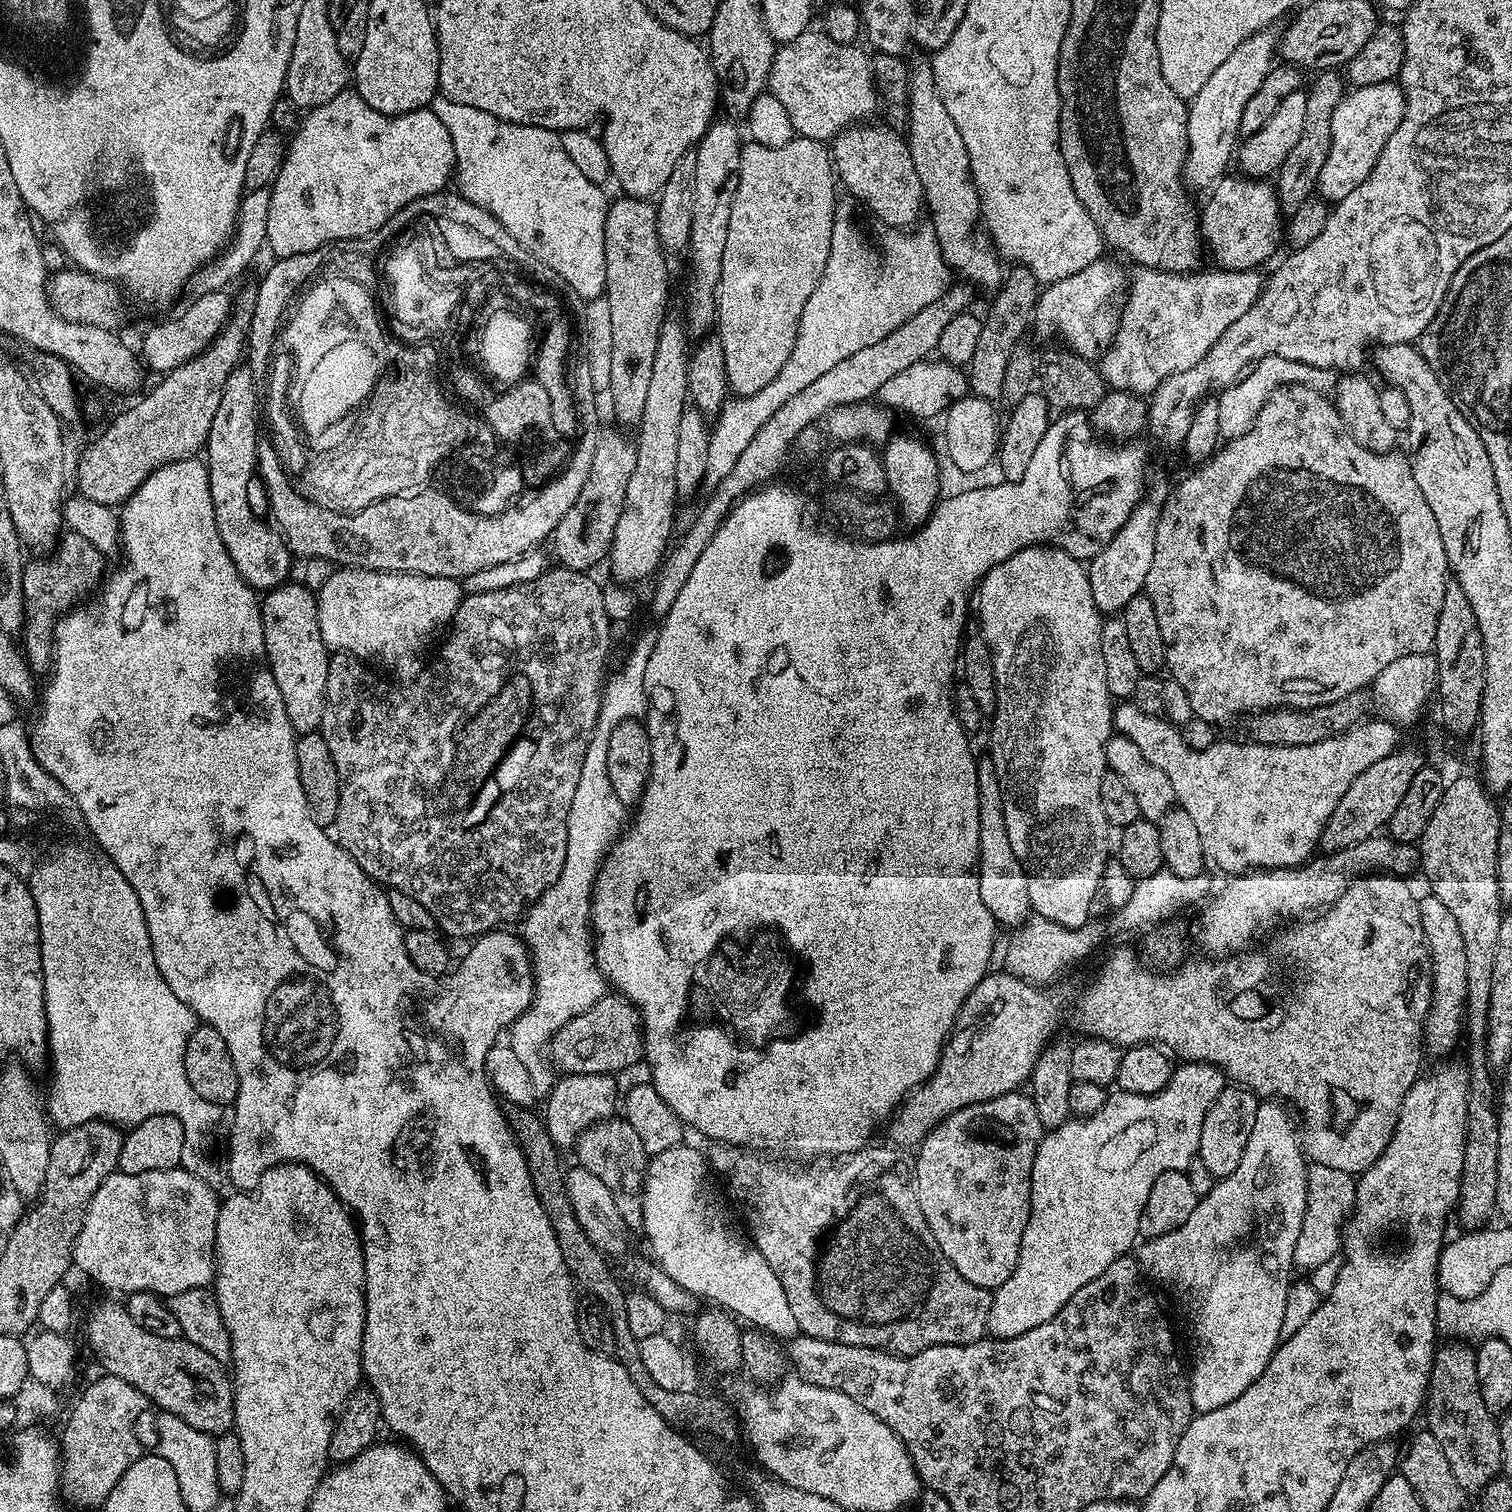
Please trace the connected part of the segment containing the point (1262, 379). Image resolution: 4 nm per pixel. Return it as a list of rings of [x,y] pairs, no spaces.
[[[1267,356],[1258,361],[1253,368],[1243,376],[1235,388],[1226,388],[1218,396],[1218,430],[1225,441],[1240,438],[1254,426],[1258,418],[1258,410],[1266,406],[1270,394],[1284,384],[1305,384],[1308,388],[1328,390],[1335,385],[1338,379],[1335,371],[1326,368],[1306,366],[1302,362],[1294,362],[1290,358]]]

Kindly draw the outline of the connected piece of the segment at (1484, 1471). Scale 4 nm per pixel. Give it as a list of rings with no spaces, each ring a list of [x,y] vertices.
[[[1444,1342],[1436,1349],[1436,1357],[1432,1363],[1432,1373],[1428,1383],[1426,1397],[1426,1416],[1428,1412],[1427,1431],[1438,1438],[1438,1446],[1442,1454],[1446,1454],[1446,1462],[1450,1462],[1450,1470],[1454,1470],[1454,1478],[1458,1478],[1458,1486],[1462,1486],[1469,1494],[1479,1493],[1491,1480],[1502,1472],[1502,1438],[1497,1417],[1482,1402],[1482,1390],[1478,1390],[1478,1366],[1476,1365],[1476,1348],[1464,1342]]]

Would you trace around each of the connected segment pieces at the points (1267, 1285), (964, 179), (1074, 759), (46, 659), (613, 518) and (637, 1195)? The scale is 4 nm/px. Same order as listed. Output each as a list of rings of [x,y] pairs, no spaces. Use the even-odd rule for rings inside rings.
[[[1280,1102],[1261,1103],[1258,1118],[1254,1118],[1254,1130],[1250,1134],[1250,1142],[1246,1142],[1246,1150],[1242,1150],[1242,1162],[1238,1162],[1234,1174],[1217,1179],[1213,1189],[1205,1196],[1197,1199],[1194,1214],[1190,1214],[1190,1218],[1186,1218],[1186,1222],[1182,1222],[1182,1226],[1178,1230],[1174,1230],[1170,1234],[1145,1239],[1143,1241],[1144,1245],[1141,1243],[1135,1249],[1134,1255],[1139,1260],[1145,1277],[1152,1282],[1157,1280],[1166,1291],[1172,1292],[1173,1298],[1184,1307],[1184,1312],[1188,1315],[1189,1322],[1192,1323],[1192,1336],[1196,1339],[1196,1361],[1193,1362],[1192,1368],[1190,1364],[1188,1389],[1190,1390],[1192,1407],[1197,1413],[1218,1410],[1222,1406],[1234,1402],[1234,1398],[1243,1394],[1259,1378],[1262,1370],[1266,1370],[1270,1358],[1282,1343],[1280,1331],[1282,1330],[1282,1318],[1286,1309],[1286,1294],[1290,1285],[1288,1275],[1294,1272],[1292,1262],[1294,1246],[1298,1243],[1298,1230],[1302,1230],[1302,1218],[1306,1214],[1308,1169],[1309,1165],[1306,1163],[1302,1140],[1298,1135],[1298,1124],[1293,1113]]]
[[[931,63],[912,64],[908,74],[908,131],[907,142],[914,158],[918,182],[924,187],[927,211],[932,211],[932,226],[944,263],[953,273],[961,272],[965,281],[981,288],[996,290],[1006,277],[1006,268],[1000,265],[1001,257],[995,247],[984,248],[976,237],[976,224],[981,223],[980,192],[972,180],[970,158],[958,126],[940,97]]]
[[[1032,544],[1029,548],[1018,550],[1010,558],[1006,558],[1006,562],[1002,562],[998,566],[994,566],[984,576],[978,585],[978,600],[980,596],[980,624],[978,630],[983,633],[986,642],[990,646],[990,654],[994,662],[994,678],[996,679],[996,711],[991,713],[992,720],[992,752],[990,759],[994,762],[994,770],[998,774],[998,786],[1002,794],[1002,810],[1006,814],[1006,835],[1010,837],[1010,847],[1014,849],[1014,854],[1018,858],[1018,862],[1022,862],[1022,866],[1026,870],[1026,878],[1030,886],[1030,902],[1032,903],[1032,912],[1042,918],[1050,918],[1050,922],[1058,922],[1058,926],[1066,928],[1081,928],[1089,920],[1093,919],[1092,903],[1098,900],[1100,892],[1100,879],[1104,873],[1104,868],[1108,865],[1110,853],[1108,853],[1108,832],[1110,833],[1110,825],[1106,818],[1106,813],[1102,810],[1102,778],[1104,777],[1108,763],[1106,762],[1106,754],[1104,747],[1106,742],[1114,734],[1114,700],[1108,694],[1106,686],[1106,662],[1102,662],[1102,614],[1098,610],[1098,606],[1094,606],[1094,594],[1090,590],[1090,578],[1088,577],[1087,567],[1081,561],[1075,560],[1070,554],[1066,554],[1066,550],[1061,548],[1053,548],[1050,544]]]
[[[65,531],[61,535],[49,560],[29,559],[22,574],[24,595],[24,627],[22,651],[33,673],[47,673],[54,655],[54,629],[56,621],[77,602],[83,601],[88,591],[99,589],[106,576],[106,558],[82,534]],[[75,600],[80,600],[76,601]],[[73,603],[73,604],[72,604]]]
[[[608,430],[596,441],[594,462],[590,464],[590,475],[586,478],[586,486],[582,486],[582,494],[578,494],[578,502],[570,506],[566,518],[558,522],[550,537],[550,545],[563,567],[575,572],[588,572],[595,564],[609,559],[614,538],[614,526],[618,526],[618,518],[622,514],[622,506],[626,502],[626,482],[630,482],[630,474],[634,474],[636,465],[636,445],[620,432]]]
[[[609,1118],[599,1124],[590,1126],[577,1138],[574,1145],[575,1163],[581,1168],[590,1170],[616,1196],[618,1214],[630,1230],[644,1227],[642,1216],[642,1195],[644,1190],[644,1173],[648,1170],[650,1155],[642,1148],[642,1141],[637,1131],[625,1118]]]

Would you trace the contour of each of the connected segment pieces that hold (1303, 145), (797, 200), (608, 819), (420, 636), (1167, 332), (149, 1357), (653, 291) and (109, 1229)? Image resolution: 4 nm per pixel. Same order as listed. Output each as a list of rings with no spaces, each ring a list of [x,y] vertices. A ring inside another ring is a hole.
[[[1324,70],[1312,85],[1306,88],[1306,118],[1302,125],[1302,134],[1295,144],[1294,150],[1286,154],[1286,162],[1282,162],[1279,172],[1274,176],[1276,197],[1280,200],[1280,211],[1285,217],[1292,216],[1302,202],[1306,202],[1316,192],[1318,174],[1326,162],[1326,154],[1330,152],[1330,118],[1334,118],[1334,106],[1344,96],[1346,80],[1339,71]]]
[[[796,136],[786,146],[771,148],[761,144],[745,143],[740,150],[740,181],[734,198],[734,210],[730,210],[730,230],[726,234],[726,250],[722,253],[722,274],[716,287],[716,318],[715,327],[722,342],[722,350],[726,354],[726,378],[728,387],[737,397],[749,396],[758,390],[762,390],[786,366],[786,358],[794,350],[794,342],[798,334],[798,322],[802,318],[802,310],[806,307],[806,301],[810,294],[818,286],[822,278],[822,270],[826,270],[826,258],[830,254],[830,238],[836,221],[836,188],[838,189],[838,177],[832,167],[832,157],[829,149],[819,140],[811,140],[805,136]]]
[[[655,631],[638,633],[624,665],[613,676],[611,673],[607,677],[600,698],[598,722],[594,726],[590,746],[586,746],[586,758],[582,758],[582,774],[578,774],[574,802],[570,802],[566,822],[566,862],[562,862],[562,874],[558,874],[558,882],[546,889],[522,917],[522,939],[528,948],[528,955],[532,957],[532,977],[536,989],[532,1004],[512,1023],[506,1044],[526,1066],[531,1085],[540,1098],[547,1097],[554,1087],[554,1068],[546,1055],[554,1034],[558,1034],[570,1018],[586,1014],[586,1010],[594,1007],[606,994],[606,978],[596,965],[592,943],[592,887],[600,865],[626,824],[626,805],[618,802],[618,794],[614,794],[614,789],[610,787],[606,746],[610,746],[610,734],[614,734],[614,726],[618,726],[618,722],[640,720],[648,715],[644,679],[646,662],[650,658],[650,650],[654,650],[655,641]]]
[[[340,566],[319,588],[316,598],[322,642],[328,647],[329,653],[348,652],[360,662],[376,659],[382,667],[389,668],[400,679],[397,681],[415,680],[422,671],[420,651],[443,624],[445,627],[451,621],[461,599],[462,584],[459,579],[423,576],[417,572],[375,572],[369,568]]]
[[[1137,267],[1120,309],[1120,324],[1107,352],[1099,357],[1100,377],[1109,389],[1151,394],[1166,378],[1190,370],[1254,306],[1265,277],[1256,270],[1220,268],[1216,272],[1163,272]]]
[[[96,1304],[88,1316],[88,1344],[96,1355],[96,1360],[101,1364],[103,1371],[114,1378],[122,1378],[122,1382],[130,1382],[134,1390],[144,1395],[145,1401],[157,1404],[160,1412],[169,1412],[194,1430],[202,1430],[213,1438],[233,1431],[236,1419],[234,1406],[236,1394],[234,1380],[229,1369],[214,1354],[206,1354],[202,1346],[194,1346],[194,1342],[183,1338],[158,1338],[158,1334],[150,1334],[150,1330],[142,1330],[134,1318],[130,1318],[127,1307],[120,1304]]]
[[[621,195],[620,200],[613,199],[608,206],[606,214],[606,230],[604,231],[604,253],[606,254],[606,286],[604,287],[603,299],[610,302],[610,331],[614,338],[614,350],[610,353],[610,390],[613,394],[613,414],[615,423],[639,425],[642,418],[642,409],[646,406],[646,397],[650,386],[650,377],[654,367],[654,354],[658,351],[658,334],[662,330],[662,322],[666,319],[664,307],[668,304],[668,264],[664,247],[658,240],[658,218],[656,217],[655,203],[644,198]]]
[[[181,1166],[150,1170],[146,1174],[126,1174],[119,1170],[98,1186],[84,1212],[82,1230],[72,1248],[75,1267],[81,1268],[112,1292],[152,1292],[167,1298],[186,1290],[207,1288],[216,1275],[216,1227],[221,1201],[216,1200],[213,1185],[199,1180]]]

